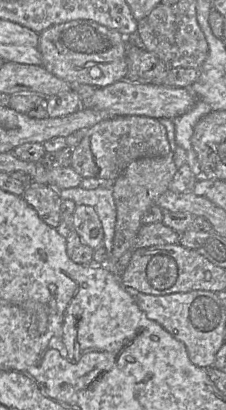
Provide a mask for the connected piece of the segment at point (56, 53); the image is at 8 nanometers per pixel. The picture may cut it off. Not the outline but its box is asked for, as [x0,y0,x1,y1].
[39,20,128,87]

